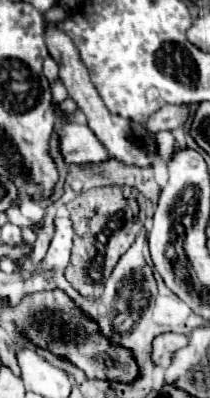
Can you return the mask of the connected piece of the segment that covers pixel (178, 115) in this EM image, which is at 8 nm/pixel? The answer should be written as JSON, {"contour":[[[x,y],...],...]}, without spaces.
{"contour":[[[179,104],[179,106],[163,106],[157,114],[153,114],[149,118],[149,122],[145,124],[147,130],[151,134],[157,134],[161,130],[175,130],[175,128],[183,128],[185,122],[191,118],[189,106],[187,104]]]}

